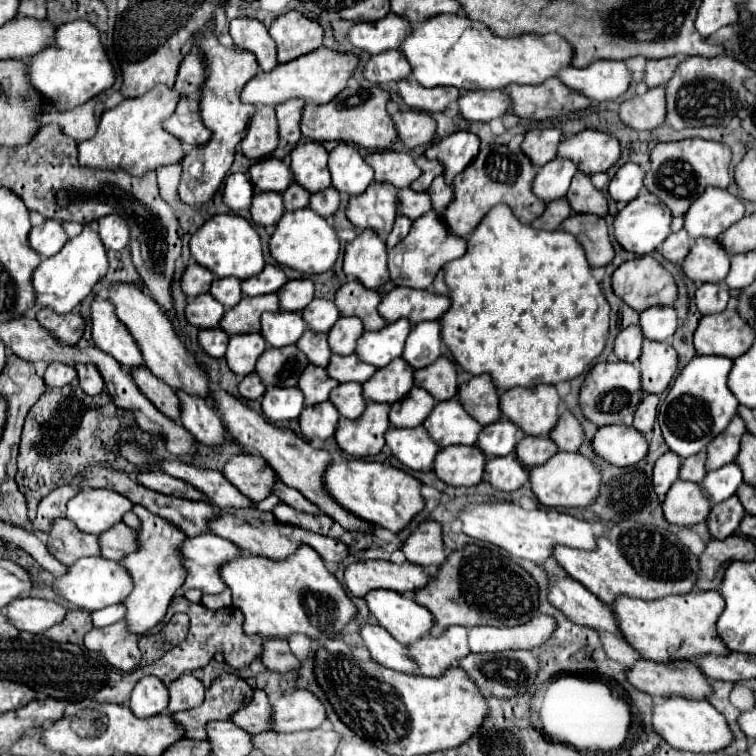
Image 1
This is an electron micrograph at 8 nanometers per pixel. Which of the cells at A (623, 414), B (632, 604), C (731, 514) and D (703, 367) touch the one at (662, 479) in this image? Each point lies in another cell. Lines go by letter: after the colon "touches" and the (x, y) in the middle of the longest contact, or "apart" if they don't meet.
A: apart
B: apart
C: apart
D: touches (676, 453)

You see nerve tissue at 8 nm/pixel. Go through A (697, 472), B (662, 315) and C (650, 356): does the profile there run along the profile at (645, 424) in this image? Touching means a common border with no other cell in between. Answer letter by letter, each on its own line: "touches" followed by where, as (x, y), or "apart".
A: apart
B: apart
C: touches (652, 393)

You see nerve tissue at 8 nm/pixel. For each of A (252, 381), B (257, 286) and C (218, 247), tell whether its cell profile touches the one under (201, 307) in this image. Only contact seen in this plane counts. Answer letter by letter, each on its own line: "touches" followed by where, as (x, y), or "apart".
A: apart
B: apart
C: apart

